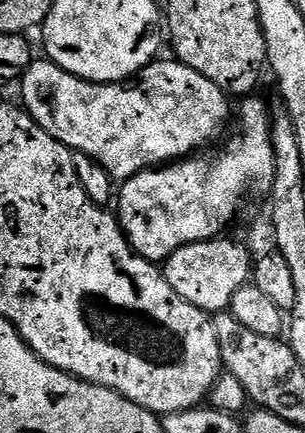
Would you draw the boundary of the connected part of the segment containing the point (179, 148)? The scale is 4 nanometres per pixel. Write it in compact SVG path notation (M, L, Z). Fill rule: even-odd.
M36 59L24 72L23 85L23 108L27 109L37 125L41 125L50 136L71 149L73 154L97 161L116 183L123 183L144 169L175 163L203 150L200 148L204 141L214 140L216 132L228 121L229 98L226 94L214 83L210 83L210 79L198 75L198 71L175 59L153 61L127 83L84 81L52 61Z

